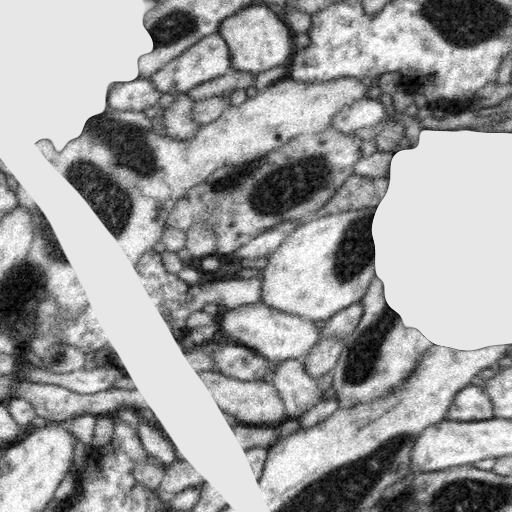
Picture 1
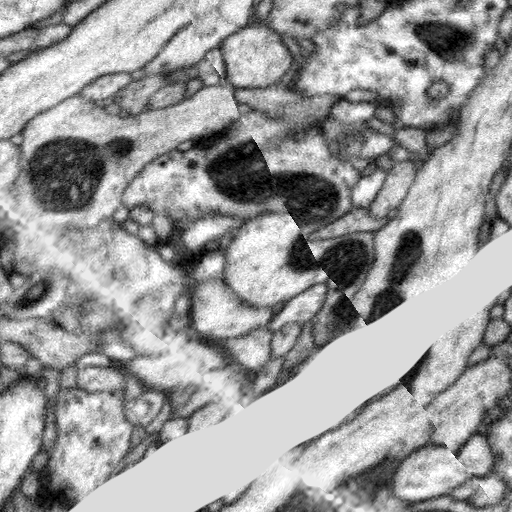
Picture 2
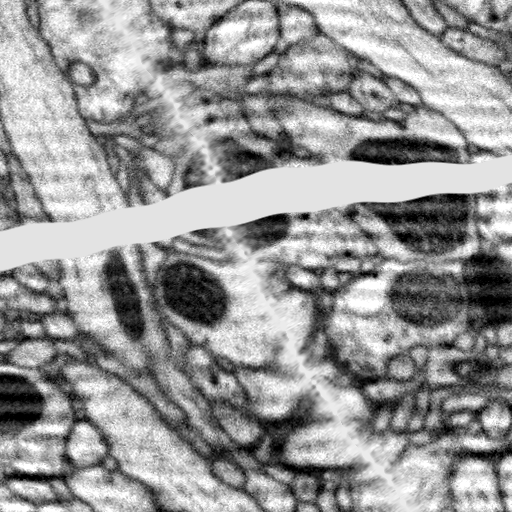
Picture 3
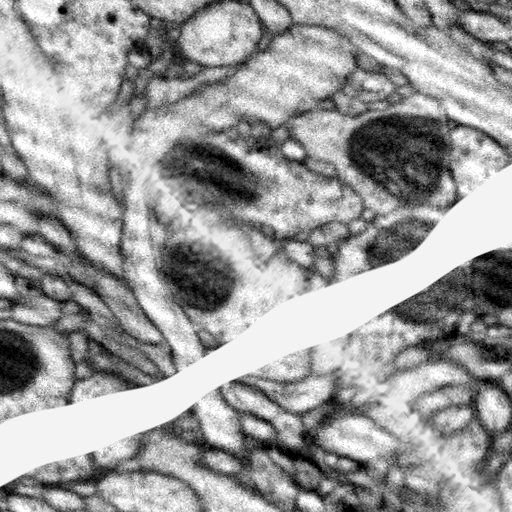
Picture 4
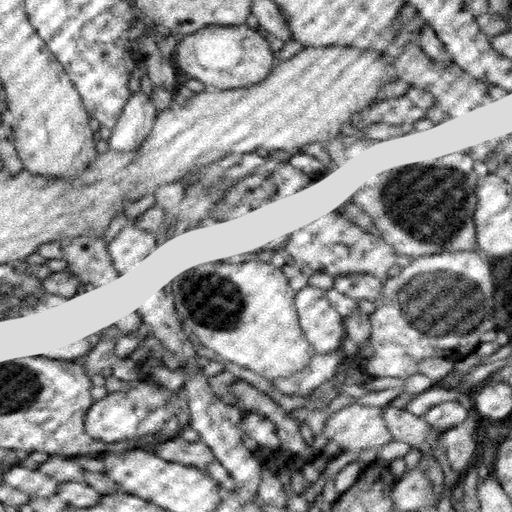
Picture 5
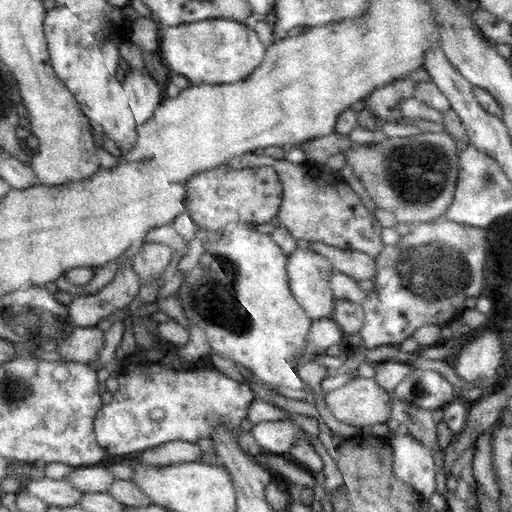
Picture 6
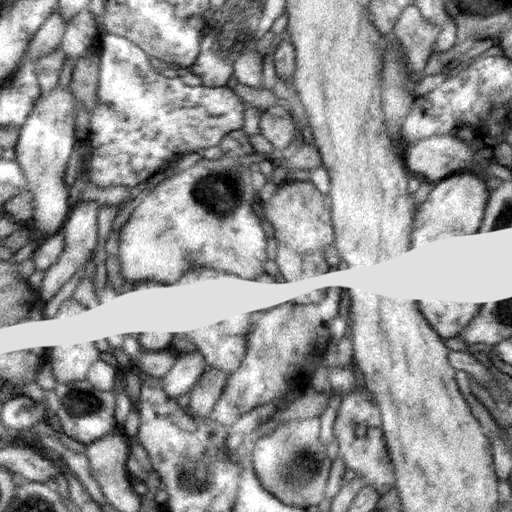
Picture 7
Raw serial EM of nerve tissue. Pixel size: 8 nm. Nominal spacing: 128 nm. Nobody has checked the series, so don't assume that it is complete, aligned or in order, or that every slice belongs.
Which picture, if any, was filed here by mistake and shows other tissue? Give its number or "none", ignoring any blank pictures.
none

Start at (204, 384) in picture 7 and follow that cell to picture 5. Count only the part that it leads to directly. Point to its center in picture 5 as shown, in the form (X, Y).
(358, 287)

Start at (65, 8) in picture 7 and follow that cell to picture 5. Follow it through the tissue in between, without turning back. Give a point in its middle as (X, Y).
(31, 482)

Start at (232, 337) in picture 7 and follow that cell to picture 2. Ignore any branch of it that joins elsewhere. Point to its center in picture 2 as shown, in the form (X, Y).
(217, 312)

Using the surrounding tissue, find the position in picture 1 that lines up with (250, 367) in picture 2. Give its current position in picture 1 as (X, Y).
(277, 390)

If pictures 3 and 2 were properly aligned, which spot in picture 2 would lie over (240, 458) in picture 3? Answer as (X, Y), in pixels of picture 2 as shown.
(263, 388)

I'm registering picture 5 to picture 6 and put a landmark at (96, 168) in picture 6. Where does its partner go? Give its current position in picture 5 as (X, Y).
(85, 146)

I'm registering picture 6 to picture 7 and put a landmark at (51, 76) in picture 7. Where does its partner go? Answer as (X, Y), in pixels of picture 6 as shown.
(157, 497)

